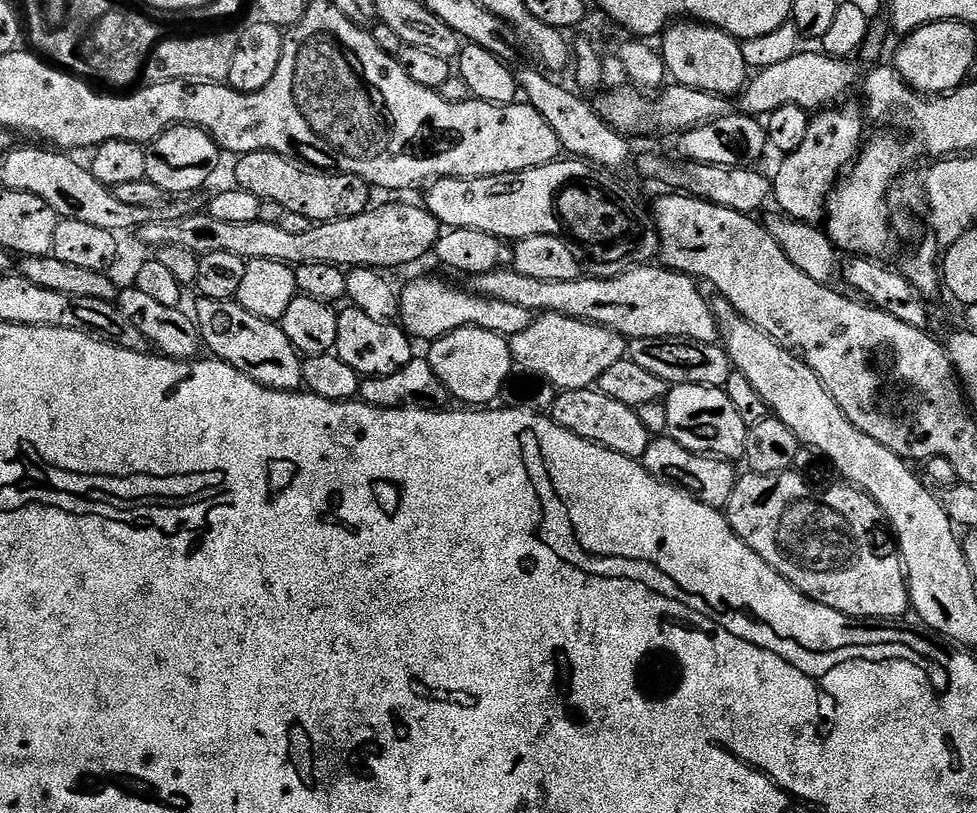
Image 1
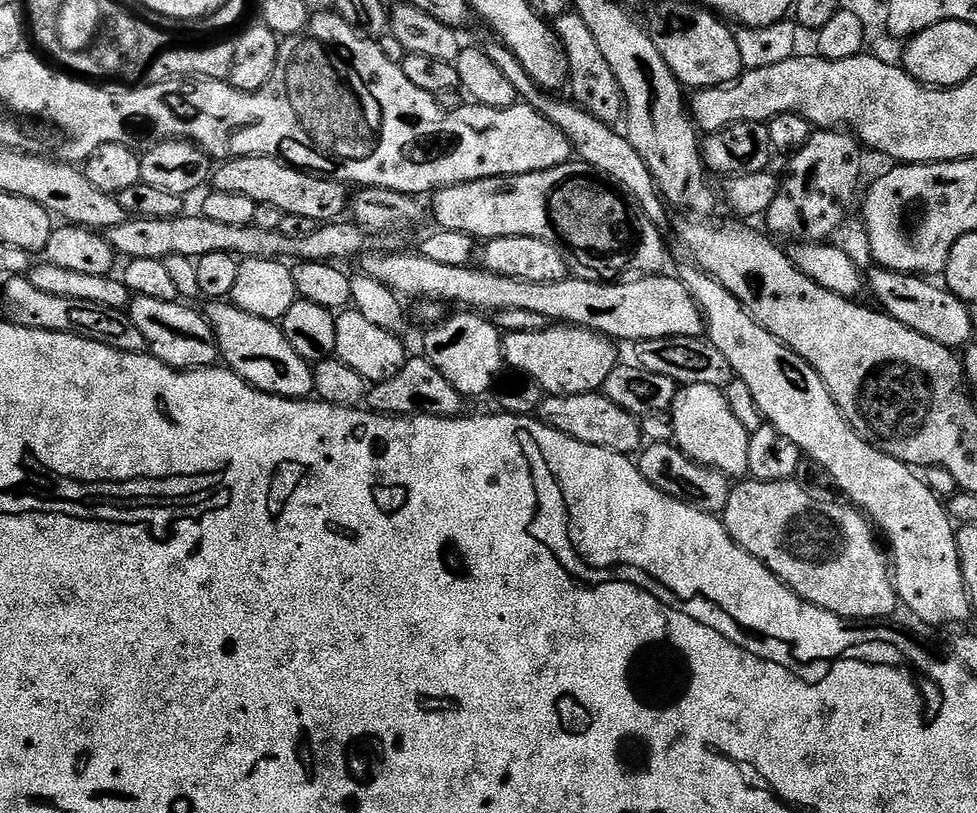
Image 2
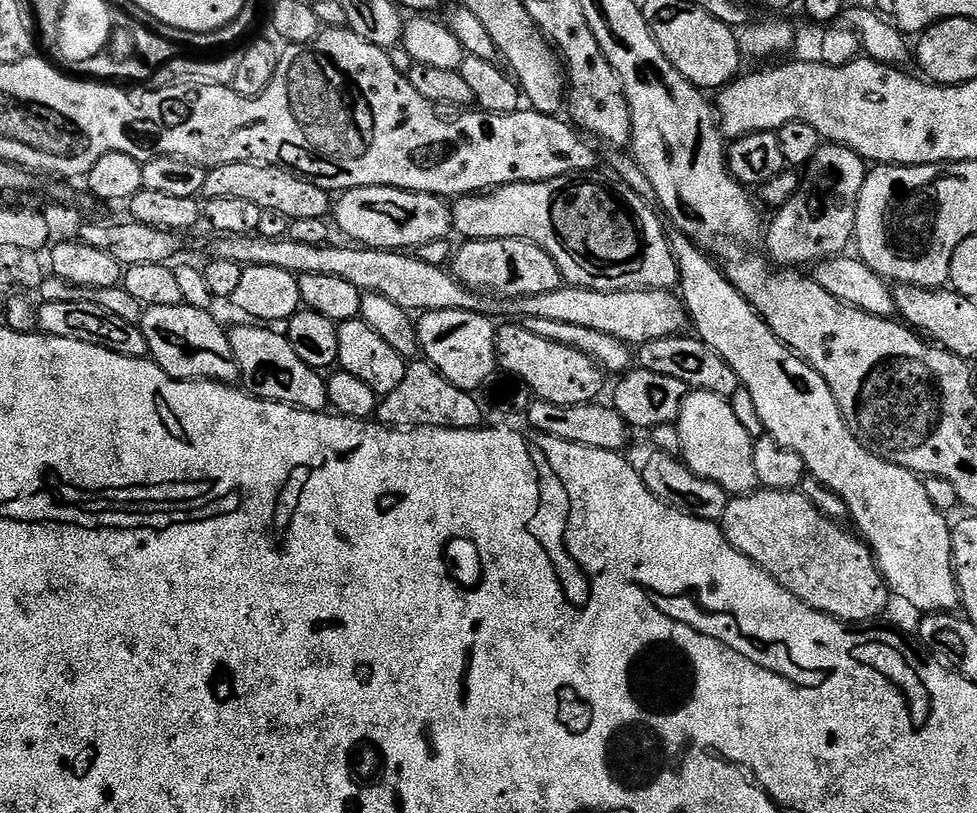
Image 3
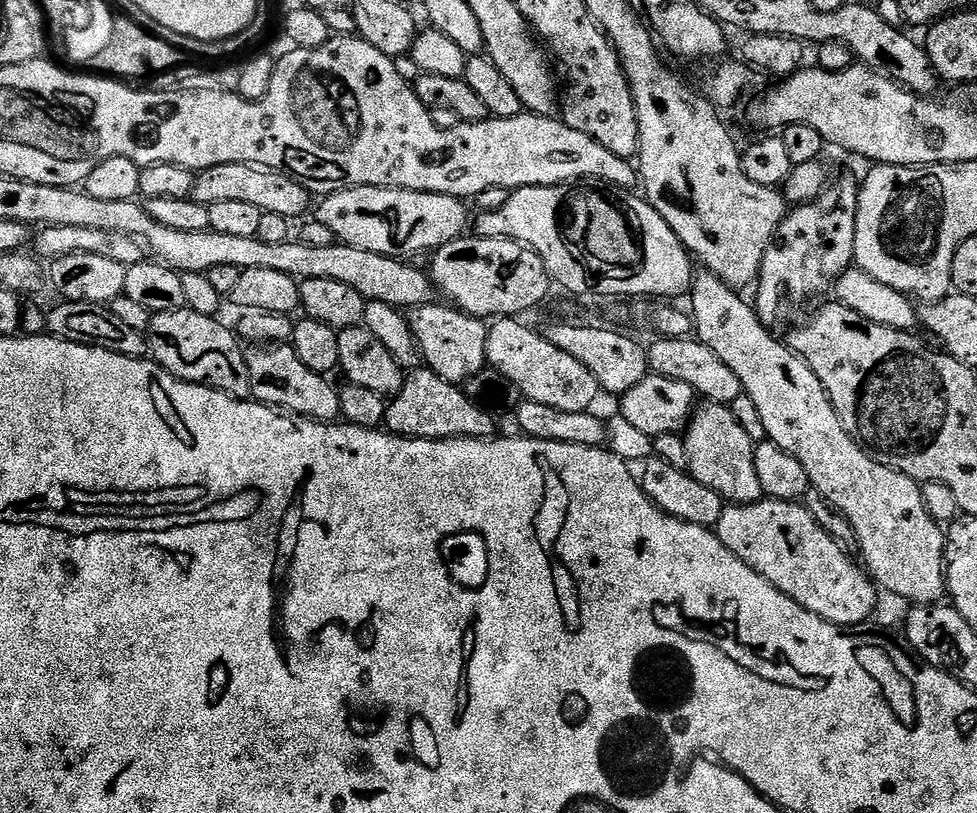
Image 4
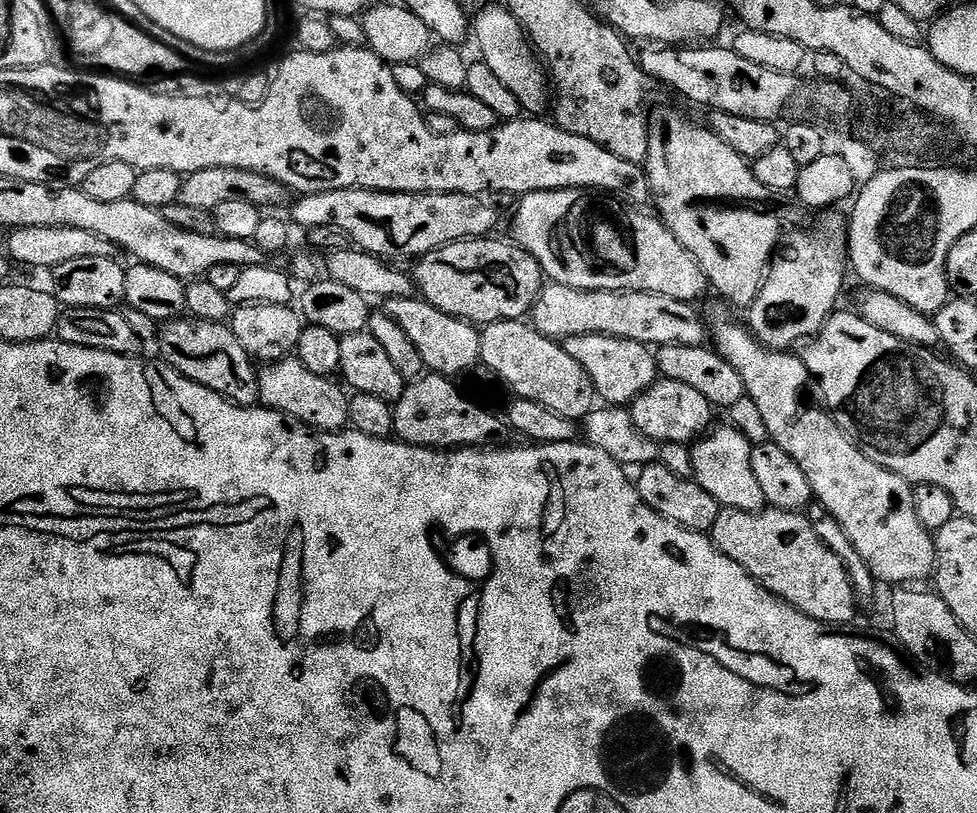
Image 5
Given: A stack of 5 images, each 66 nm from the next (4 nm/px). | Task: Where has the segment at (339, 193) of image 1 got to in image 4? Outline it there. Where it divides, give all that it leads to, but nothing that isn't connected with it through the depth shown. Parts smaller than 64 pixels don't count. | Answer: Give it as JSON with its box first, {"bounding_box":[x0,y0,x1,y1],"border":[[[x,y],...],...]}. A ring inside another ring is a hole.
{"bounding_box":[190,162,308,218],"border":[[[222,162],[222,166],[210,166],[197,171],[195,177],[190,199],[199,204],[250,202],[250,206],[258,206],[260,212],[282,214],[289,218],[302,215],[308,208],[308,189],[295,176],[281,172],[279,168],[254,162]]]}

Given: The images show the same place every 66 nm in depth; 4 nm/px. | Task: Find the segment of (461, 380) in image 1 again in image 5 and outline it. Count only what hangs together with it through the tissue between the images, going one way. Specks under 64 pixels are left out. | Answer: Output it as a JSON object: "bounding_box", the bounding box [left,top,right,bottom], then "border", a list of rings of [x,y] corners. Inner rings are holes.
{"bounding_box":[382,296,481,378],"border":[[[395,296],[393,300],[383,301],[382,310],[394,318],[398,326],[406,330],[406,338],[418,346],[418,354],[422,354],[422,362],[429,373],[457,378],[463,372],[464,375],[471,373],[481,363],[481,329],[477,325],[460,320],[457,316],[442,314],[442,310],[430,306],[422,298],[412,296]]]}

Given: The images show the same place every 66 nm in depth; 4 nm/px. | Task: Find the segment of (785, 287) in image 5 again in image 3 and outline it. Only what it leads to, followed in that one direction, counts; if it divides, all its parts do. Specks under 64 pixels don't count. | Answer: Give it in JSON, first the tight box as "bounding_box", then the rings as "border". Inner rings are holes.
{"bounding_box":[767,143,866,266],"border":[[[821,143],[818,154],[814,154],[814,158],[806,166],[800,181],[800,189],[781,208],[775,209],[773,216],[776,217],[769,228],[767,225],[769,252],[767,255],[780,266],[804,266],[800,264],[815,266],[821,260],[830,260],[833,256],[847,253],[856,234],[858,194],[862,194],[865,175],[866,161],[857,152],[840,144]]]}

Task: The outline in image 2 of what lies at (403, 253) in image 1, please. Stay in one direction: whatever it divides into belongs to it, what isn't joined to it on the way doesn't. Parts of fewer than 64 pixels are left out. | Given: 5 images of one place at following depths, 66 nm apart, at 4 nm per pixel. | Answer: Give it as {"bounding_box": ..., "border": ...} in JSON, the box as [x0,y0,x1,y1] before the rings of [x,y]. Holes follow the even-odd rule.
{"bounding_box":[107,214,362,262],"border":[[[185,214],[176,216],[172,220],[141,220],[129,218],[118,226],[107,229],[108,241],[112,249],[121,257],[128,260],[138,258],[154,258],[164,261],[170,255],[182,255],[199,258],[206,254],[231,252],[240,258],[262,258],[263,260],[279,260],[297,256],[297,261],[322,260],[325,262],[344,262],[347,256],[361,255],[360,235],[362,229],[359,224],[349,222],[328,222],[318,226],[314,234],[302,238],[286,238],[280,231],[258,230],[251,224],[246,226],[225,226],[222,222],[214,222],[202,214]]]}

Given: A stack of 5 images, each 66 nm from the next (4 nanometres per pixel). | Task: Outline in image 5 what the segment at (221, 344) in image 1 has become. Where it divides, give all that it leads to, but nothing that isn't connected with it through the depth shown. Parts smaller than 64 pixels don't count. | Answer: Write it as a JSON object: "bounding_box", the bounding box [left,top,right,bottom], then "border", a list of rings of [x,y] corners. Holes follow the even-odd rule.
{"bounding_box":[258,358,349,432],"border":[[[285,358],[265,363],[259,369],[258,379],[260,382],[259,403],[263,407],[283,412],[285,416],[299,420],[300,423],[308,425],[313,430],[339,432],[349,427],[349,393],[339,383],[332,384],[336,382],[329,377],[310,374],[310,370],[306,370],[306,366],[302,366],[300,360]]]}

